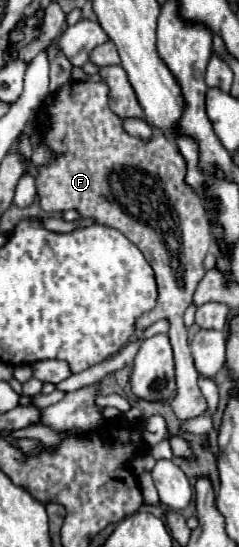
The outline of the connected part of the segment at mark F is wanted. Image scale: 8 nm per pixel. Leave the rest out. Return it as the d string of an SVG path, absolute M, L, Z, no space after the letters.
M71 82L53 92L51 104L43 106L39 110L37 130L43 140L53 152L55 160L47 166L37 166L37 196L41 202L41 208L45 212L65 212L65 210L77 210L83 218L93 218L97 224L111 226L115 230L121 230L123 236L127 236L145 256L145 260L151 264L159 298L157 306L141 316L137 320L137 330L143 330L157 320L169 320L169 340L175 354L175 376L177 376L177 396L171 400L173 412L181 420L197 418L207 412L207 402L197 386L197 370L193 364L189 340L187 340L187 328L183 324L183 312L191 304L191 298L195 294L195 288L199 280L203 278L203 258L209 252L213 244L211 236L211 222L203 208L203 202L195 196L195 192L183 182L185 176L185 160L177 150L177 144L167 140L159 130L153 134L149 142L143 142L141 138L133 138L125 132L123 122L119 116L115 116L109 108L109 88L103 82Z

